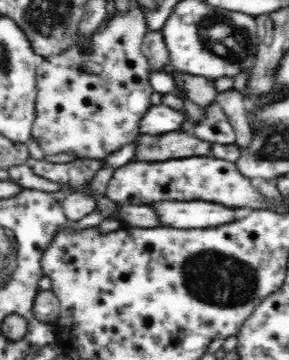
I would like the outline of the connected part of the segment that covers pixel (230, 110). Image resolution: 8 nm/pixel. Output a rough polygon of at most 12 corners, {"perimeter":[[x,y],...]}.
{"perimeter":[[232,88],[216,101],[235,129],[237,144],[247,146],[250,103]]}

